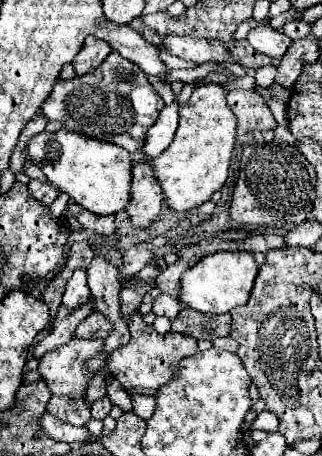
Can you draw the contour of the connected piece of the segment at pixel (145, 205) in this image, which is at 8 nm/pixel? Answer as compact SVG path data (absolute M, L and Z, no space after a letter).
M138 162L132 168L132 186L130 186L130 200L124 208L132 226L136 228L150 228L160 214L162 198L160 186L152 178L150 162Z

